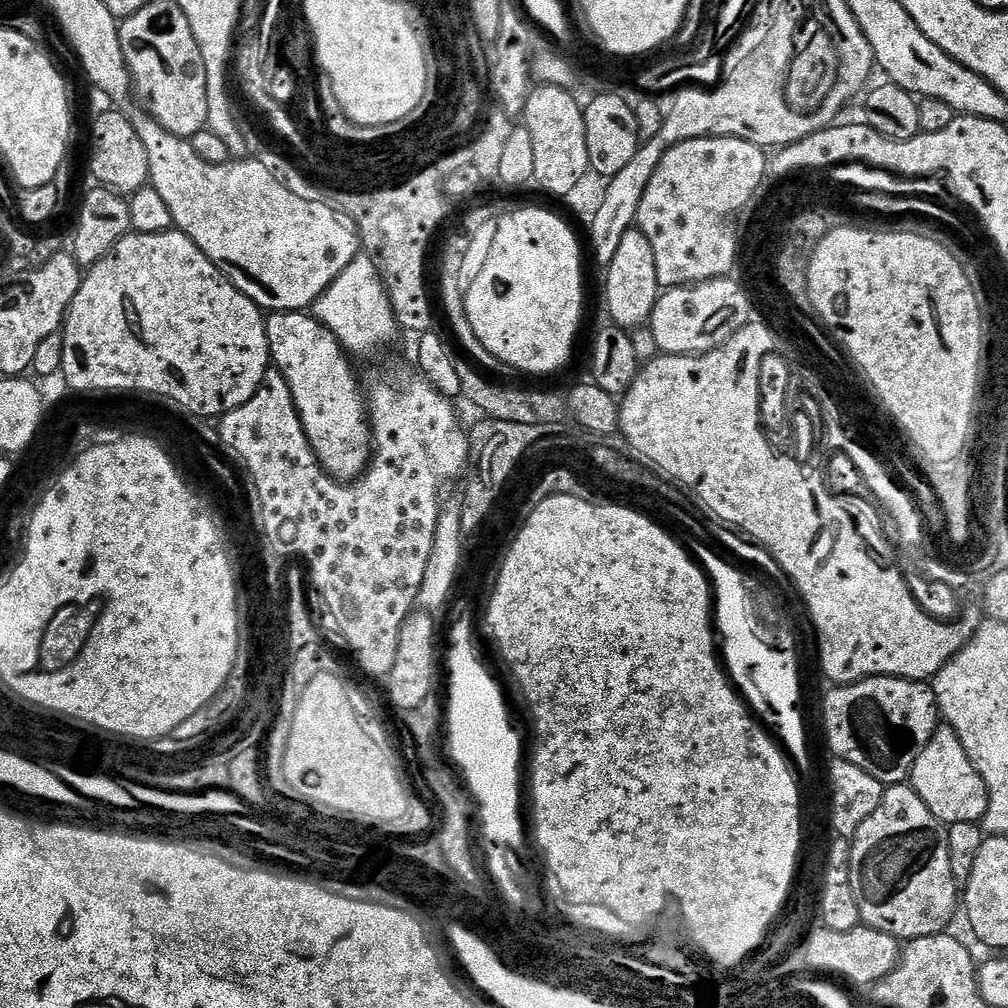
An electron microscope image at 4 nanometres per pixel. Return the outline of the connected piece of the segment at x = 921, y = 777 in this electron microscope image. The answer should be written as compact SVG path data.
M947 726L937 728L934 738L926 742L926 750L918 754L912 767L910 786L926 802L930 814L947 826L958 822L975 824L983 821L988 809L988 787L978 774L974 762L966 754L956 731Z

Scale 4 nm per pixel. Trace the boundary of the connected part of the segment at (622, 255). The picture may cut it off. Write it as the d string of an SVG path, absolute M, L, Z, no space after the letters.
M633 226L626 234L622 234L622 242L606 266L606 272L608 277L604 280L604 300L612 315L609 316L611 323L629 330L647 325L662 289L658 282L658 270L654 266L654 249L650 247L650 238L646 238L639 227Z

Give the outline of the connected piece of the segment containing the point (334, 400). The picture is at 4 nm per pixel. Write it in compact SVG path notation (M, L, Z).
M307 311L274 312L267 317L268 350L271 363L284 375L288 383L287 395L294 402L296 412L304 427L306 438L318 458L318 462L335 480L351 482L364 473L374 451L372 447L372 430L366 415L366 400L362 395L362 384L356 381L352 373L349 353L340 339L326 326L322 326L315 316Z

